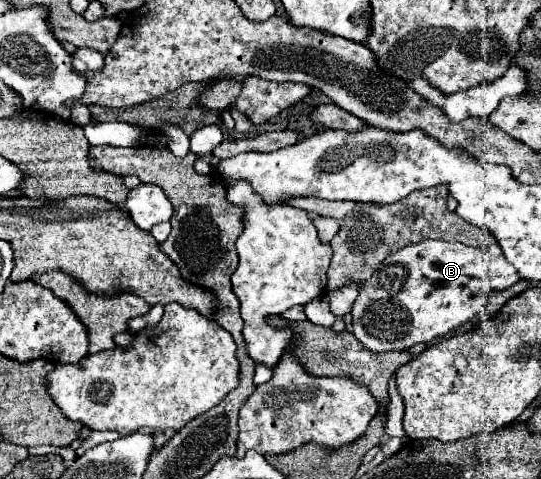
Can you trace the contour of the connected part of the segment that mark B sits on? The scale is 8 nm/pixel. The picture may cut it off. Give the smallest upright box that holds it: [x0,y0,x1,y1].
[351,241,489,351]

